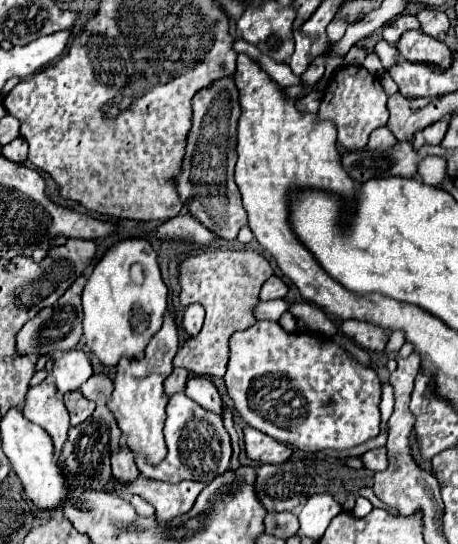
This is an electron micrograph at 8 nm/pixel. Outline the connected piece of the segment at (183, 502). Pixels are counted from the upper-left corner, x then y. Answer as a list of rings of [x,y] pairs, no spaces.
[[[142,474],[128,484],[118,482],[116,478],[112,478],[112,480],[114,480],[114,490],[118,493],[138,494],[144,500],[148,500],[156,508],[156,516],[160,522],[186,514],[192,508],[196,496],[206,486],[204,482],[194,482],[194,480],[168,484],[168,482],[160,482],[160,480],[148,480]]]

